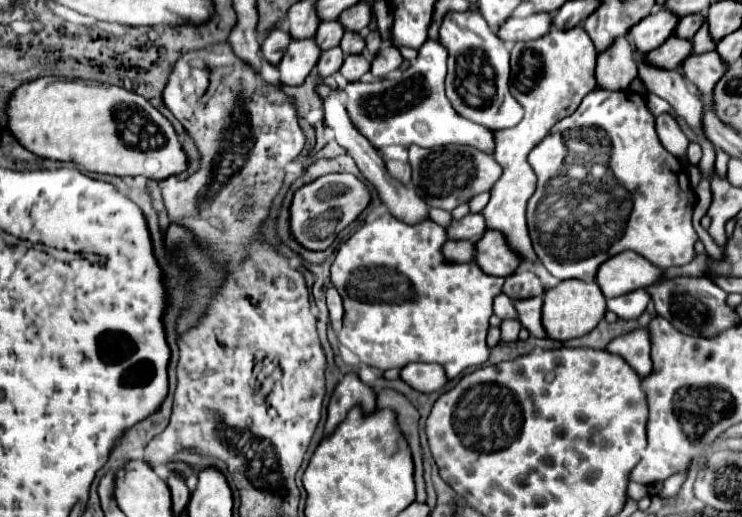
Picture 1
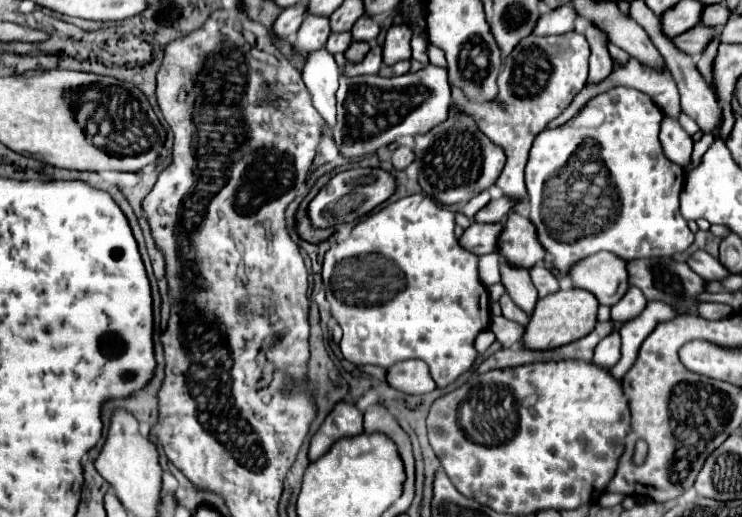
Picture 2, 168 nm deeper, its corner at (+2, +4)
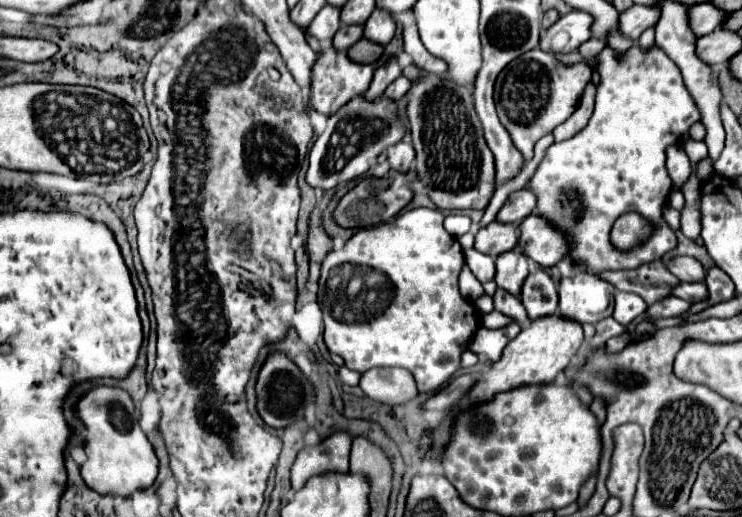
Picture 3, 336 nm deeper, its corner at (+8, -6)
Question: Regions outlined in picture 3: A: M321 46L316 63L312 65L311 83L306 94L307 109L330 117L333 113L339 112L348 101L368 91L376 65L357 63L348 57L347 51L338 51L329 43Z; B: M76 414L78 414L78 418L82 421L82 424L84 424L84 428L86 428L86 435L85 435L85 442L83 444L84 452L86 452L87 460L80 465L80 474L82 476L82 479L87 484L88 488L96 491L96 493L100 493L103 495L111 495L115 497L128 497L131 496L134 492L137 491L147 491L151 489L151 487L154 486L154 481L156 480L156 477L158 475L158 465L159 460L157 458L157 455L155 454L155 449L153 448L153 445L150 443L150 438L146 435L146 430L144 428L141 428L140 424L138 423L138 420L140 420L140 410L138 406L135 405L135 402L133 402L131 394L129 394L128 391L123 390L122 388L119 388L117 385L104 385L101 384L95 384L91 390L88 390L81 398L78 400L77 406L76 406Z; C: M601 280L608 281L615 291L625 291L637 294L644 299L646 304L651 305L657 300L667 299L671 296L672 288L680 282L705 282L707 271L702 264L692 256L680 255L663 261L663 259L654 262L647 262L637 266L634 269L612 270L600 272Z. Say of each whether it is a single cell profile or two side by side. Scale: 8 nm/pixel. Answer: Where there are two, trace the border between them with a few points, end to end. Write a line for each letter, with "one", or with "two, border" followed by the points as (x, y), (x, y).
A: one
B: one
C: two, border (665, 261), (664, 265), (680, 281)

